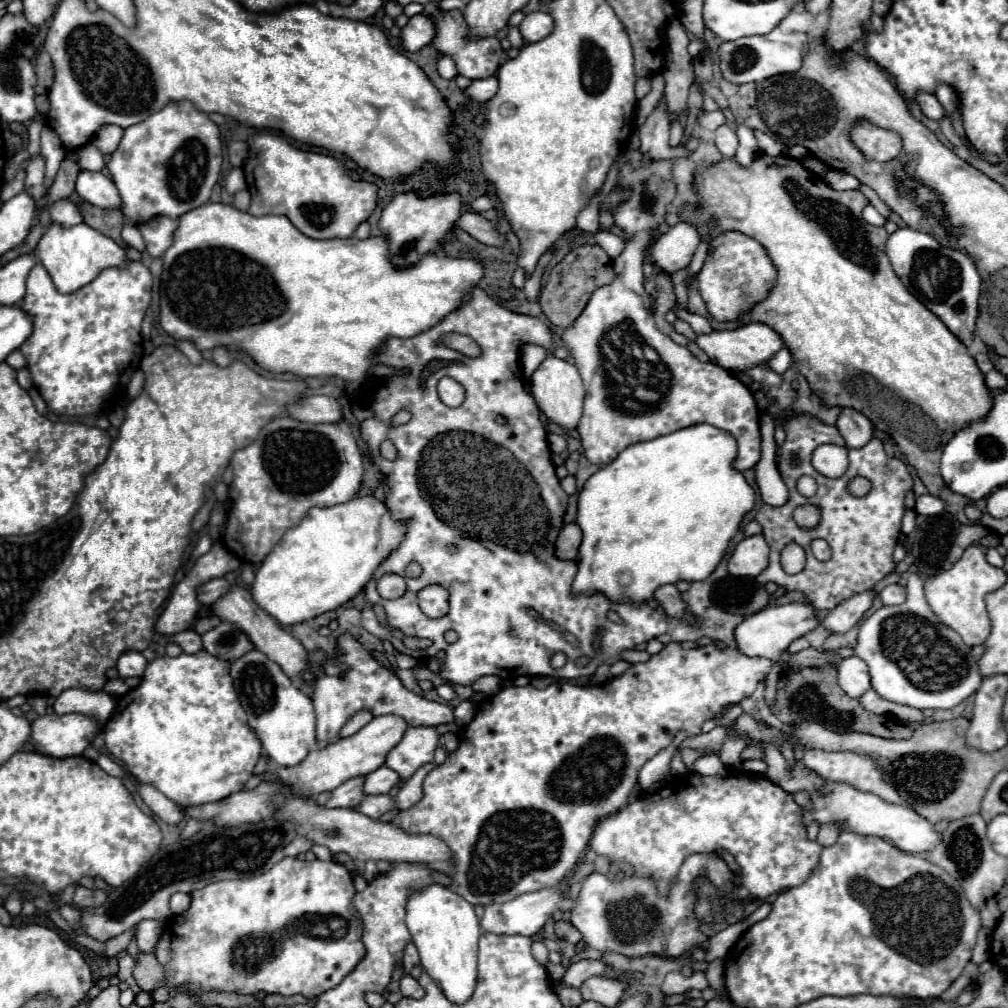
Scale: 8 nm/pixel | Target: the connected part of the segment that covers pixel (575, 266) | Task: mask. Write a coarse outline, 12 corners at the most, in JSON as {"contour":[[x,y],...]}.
{"contour":[[600,245],[574,247],[550,275],[538,303],[568,329],[592,293],[614,281]]}

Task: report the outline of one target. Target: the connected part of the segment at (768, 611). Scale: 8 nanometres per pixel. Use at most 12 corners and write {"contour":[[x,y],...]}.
{"contour":[[808,603],[766,607],[734,631],[738,651],[768,657],[771,708],[782,651],[816,627]]}

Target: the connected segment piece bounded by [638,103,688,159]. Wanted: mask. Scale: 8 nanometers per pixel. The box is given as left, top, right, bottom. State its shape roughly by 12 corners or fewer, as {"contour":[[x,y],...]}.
{"contour":[[664,103],[638,127],[646,157],[688,157],[668,145],[670,121]]}

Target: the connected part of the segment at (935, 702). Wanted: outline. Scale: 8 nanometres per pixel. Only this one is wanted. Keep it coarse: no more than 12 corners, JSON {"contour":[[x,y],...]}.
{"contour":[[906,601],[862,623],[856,655],[880,697],[952,709],[982,683],[972,647]]}

